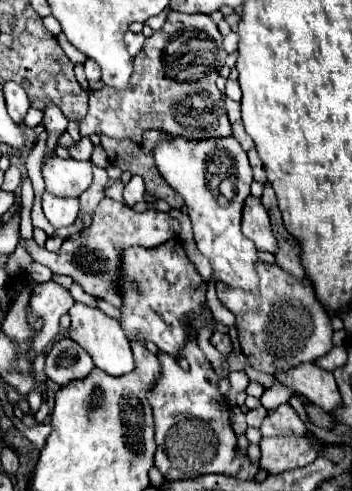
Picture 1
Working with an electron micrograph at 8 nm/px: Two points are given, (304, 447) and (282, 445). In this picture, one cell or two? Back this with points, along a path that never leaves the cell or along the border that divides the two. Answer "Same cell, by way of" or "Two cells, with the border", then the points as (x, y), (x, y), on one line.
Same cell, by way of (293, 450)

